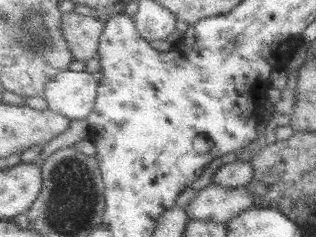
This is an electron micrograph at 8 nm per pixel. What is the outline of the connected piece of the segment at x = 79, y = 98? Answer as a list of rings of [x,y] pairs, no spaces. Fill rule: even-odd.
[[[65,71],[53,79],[45,89],[43,98],[48,109],[69,119],[87,120],[96,107],[100,81],[87,71]]]

